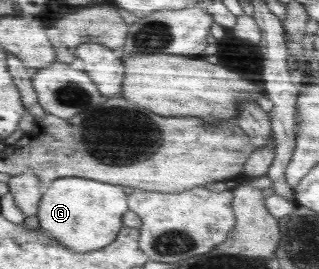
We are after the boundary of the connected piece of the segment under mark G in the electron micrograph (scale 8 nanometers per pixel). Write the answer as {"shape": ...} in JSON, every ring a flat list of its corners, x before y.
{"shape":[[60,177,45,186,36,214,40,228,58,244,67,246,75,253,85,253,115,241,124,227,123,215,129,210,128,195,122,185,95,181,93,178]]}

